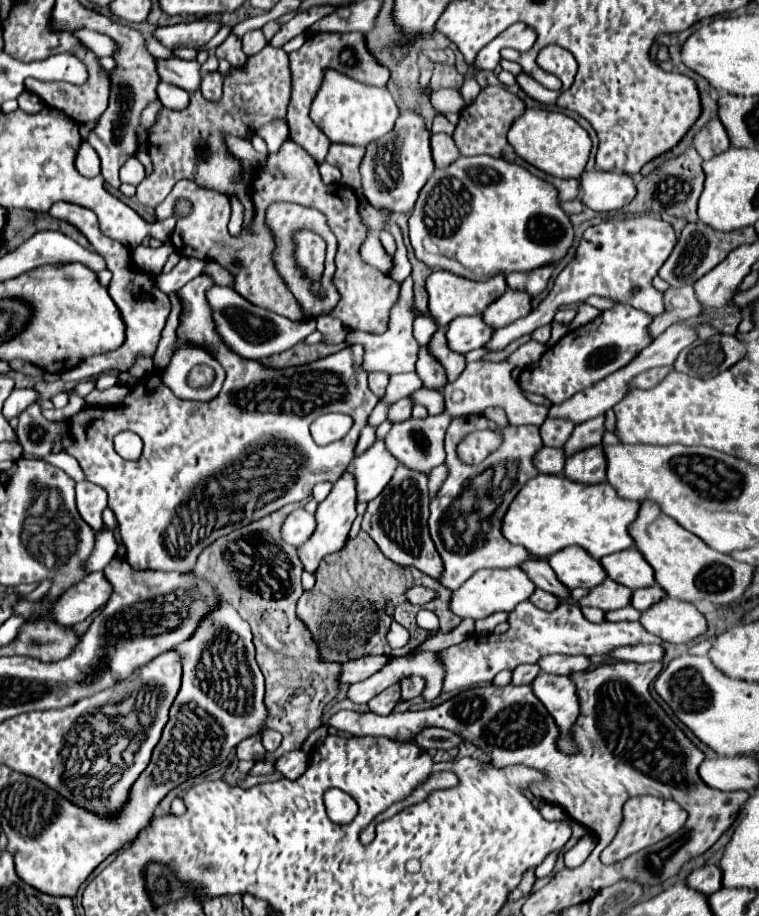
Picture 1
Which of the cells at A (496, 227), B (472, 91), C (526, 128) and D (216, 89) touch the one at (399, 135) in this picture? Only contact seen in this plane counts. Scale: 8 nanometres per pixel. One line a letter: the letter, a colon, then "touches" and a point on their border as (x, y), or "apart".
A: touches (421, 189)
B: apart
C: apart
D: apart

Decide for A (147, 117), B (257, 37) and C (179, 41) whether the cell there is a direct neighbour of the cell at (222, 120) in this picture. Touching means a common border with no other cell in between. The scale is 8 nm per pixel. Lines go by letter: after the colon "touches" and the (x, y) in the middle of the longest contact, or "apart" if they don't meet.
A: touches (157, 117)
B: touches (258, 52)
C: apart

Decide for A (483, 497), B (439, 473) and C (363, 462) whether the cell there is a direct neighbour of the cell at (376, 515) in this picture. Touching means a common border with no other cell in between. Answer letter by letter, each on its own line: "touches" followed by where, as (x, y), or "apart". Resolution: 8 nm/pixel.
A: touches (432, 540)
B: touches (427, 486)
C: touches (384, 486)

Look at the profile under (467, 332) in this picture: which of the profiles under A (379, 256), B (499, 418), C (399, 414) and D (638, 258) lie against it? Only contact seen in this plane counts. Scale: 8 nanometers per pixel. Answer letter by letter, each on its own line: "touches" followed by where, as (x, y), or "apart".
A: apart
B: apart
C: apart
D: touches (489, 339)

